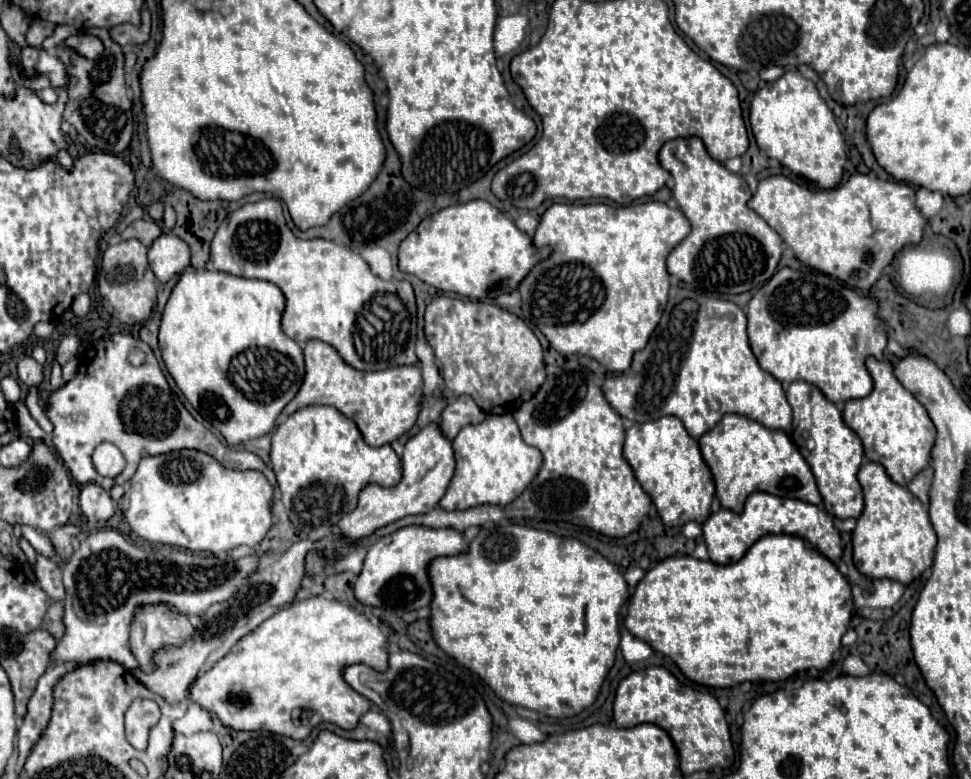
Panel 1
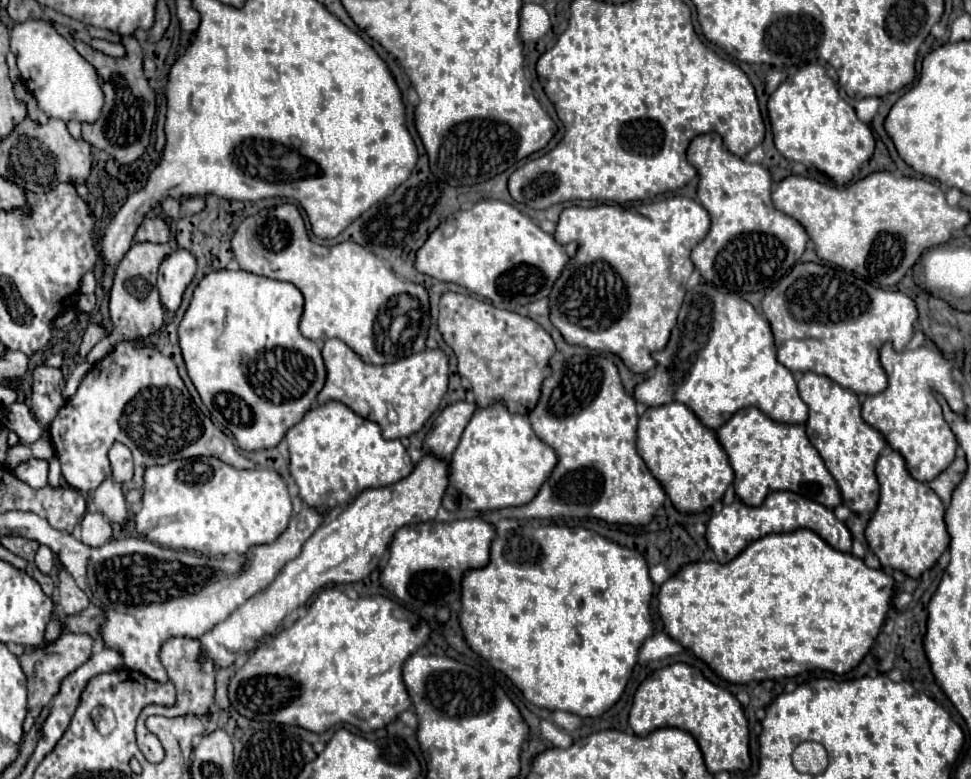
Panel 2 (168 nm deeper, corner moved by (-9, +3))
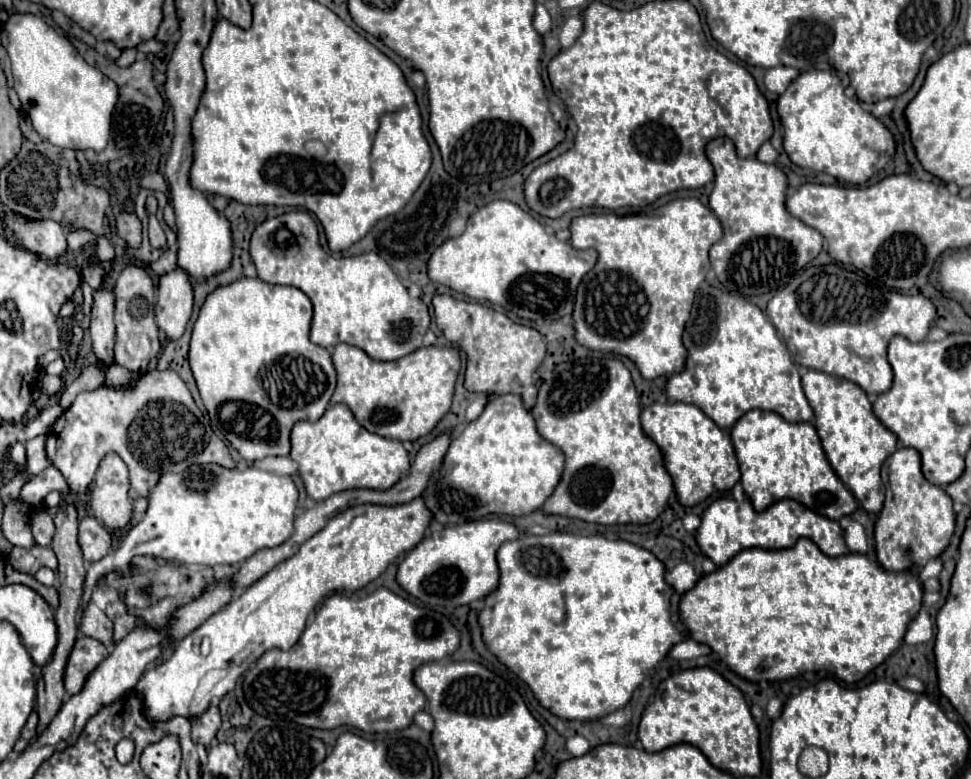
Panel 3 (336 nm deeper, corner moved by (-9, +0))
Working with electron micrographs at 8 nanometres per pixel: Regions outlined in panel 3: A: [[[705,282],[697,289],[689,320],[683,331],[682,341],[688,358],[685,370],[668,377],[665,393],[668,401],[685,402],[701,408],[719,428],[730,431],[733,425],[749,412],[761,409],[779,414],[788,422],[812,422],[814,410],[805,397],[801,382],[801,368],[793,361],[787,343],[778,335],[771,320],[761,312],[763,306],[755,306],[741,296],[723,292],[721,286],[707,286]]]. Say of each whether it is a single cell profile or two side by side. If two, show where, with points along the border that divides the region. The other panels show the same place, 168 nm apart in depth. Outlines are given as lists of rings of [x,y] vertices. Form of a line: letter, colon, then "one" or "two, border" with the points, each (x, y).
A: one

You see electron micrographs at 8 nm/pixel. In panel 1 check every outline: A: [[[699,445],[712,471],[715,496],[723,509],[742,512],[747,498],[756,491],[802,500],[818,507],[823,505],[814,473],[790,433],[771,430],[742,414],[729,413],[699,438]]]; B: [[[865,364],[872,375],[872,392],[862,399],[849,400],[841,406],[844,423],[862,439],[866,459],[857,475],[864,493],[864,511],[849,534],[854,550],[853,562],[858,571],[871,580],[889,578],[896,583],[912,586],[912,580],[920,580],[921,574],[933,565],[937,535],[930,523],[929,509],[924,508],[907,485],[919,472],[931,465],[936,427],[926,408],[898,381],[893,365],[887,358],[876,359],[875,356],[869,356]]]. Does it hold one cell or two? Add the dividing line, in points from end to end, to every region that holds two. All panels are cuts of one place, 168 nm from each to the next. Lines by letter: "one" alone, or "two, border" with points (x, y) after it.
A: one
B: two, border (866, 460), (877, 461), (897, 483), (906, 487)

